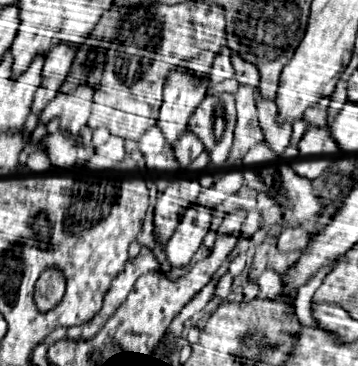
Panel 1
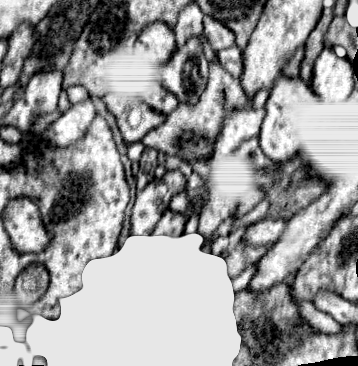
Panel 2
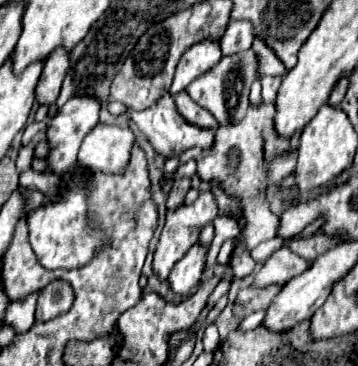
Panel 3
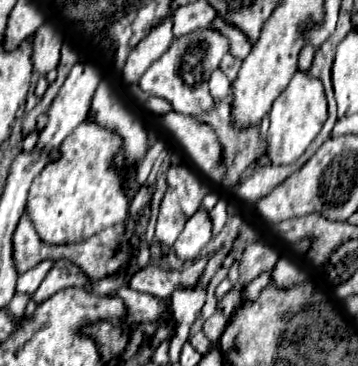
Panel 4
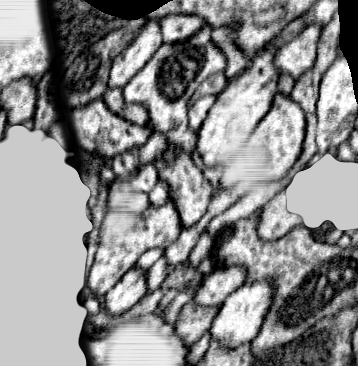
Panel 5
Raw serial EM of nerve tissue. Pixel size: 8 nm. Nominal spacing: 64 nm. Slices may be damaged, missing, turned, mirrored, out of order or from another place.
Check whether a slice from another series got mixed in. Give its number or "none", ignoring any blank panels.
none

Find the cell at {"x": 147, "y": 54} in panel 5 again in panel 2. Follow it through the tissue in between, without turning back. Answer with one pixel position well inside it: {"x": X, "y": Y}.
{"x": 157, "y": 43}

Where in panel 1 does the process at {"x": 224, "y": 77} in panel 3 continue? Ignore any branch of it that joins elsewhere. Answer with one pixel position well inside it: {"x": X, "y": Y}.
{"x": 214, "y": 121}

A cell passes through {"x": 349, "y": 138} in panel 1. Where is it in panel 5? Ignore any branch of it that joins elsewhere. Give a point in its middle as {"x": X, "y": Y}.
{"x": 342, "y": 87}

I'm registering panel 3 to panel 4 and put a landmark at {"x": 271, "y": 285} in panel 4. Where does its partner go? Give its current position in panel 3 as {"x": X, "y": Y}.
{"x": 259, "y": 329}

